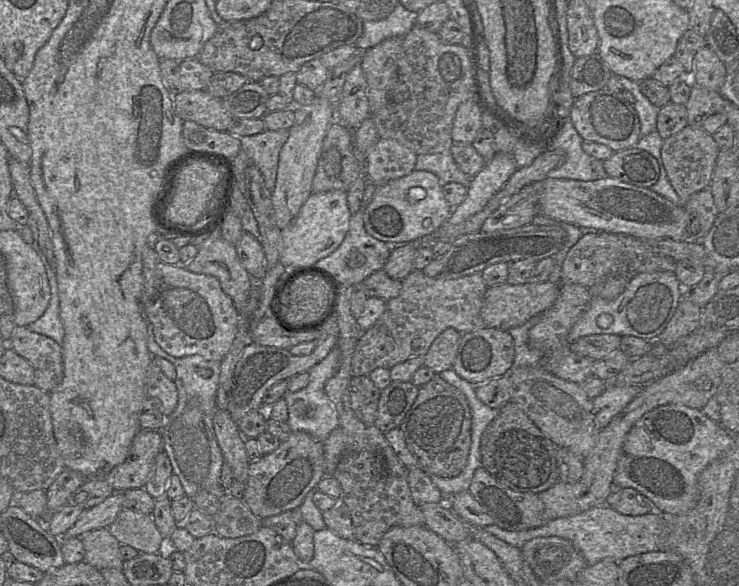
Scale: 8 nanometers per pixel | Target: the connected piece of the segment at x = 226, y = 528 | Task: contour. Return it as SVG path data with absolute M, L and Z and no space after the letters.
M227 496L214 519L215 533L224 538L251 535L262 526L243 499Z

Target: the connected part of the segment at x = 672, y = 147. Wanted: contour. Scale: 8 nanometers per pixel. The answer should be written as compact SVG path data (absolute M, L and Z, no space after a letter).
M687 124L678 133L664 139L661 159L672 187L684 204L693 194L709 187L719 150L713 136L703 127Z

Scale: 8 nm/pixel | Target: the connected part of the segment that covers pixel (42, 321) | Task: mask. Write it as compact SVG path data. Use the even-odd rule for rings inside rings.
M33 240L31 247L38 254L44 265L50 287L50 300L49 305L43 315L35 322L29 324L27 328L32 332L52 338L61 346L65 333L59 316L59 292L55 272L50 266L46 256L39 248L38 240Z

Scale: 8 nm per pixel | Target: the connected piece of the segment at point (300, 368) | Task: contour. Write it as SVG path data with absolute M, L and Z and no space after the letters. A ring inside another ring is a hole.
M336 314L329 318L318 330L318 338L315 340L315 348L307 356L292 355L289 349L261 346L255 342L247 345L237 361L228 393L226 411L237 422L252 410L260 410L263 405L263 397L266 392L277 382L288 380L296 374L308 372L315 364L323 360L336 346L338 338L338 323Z

